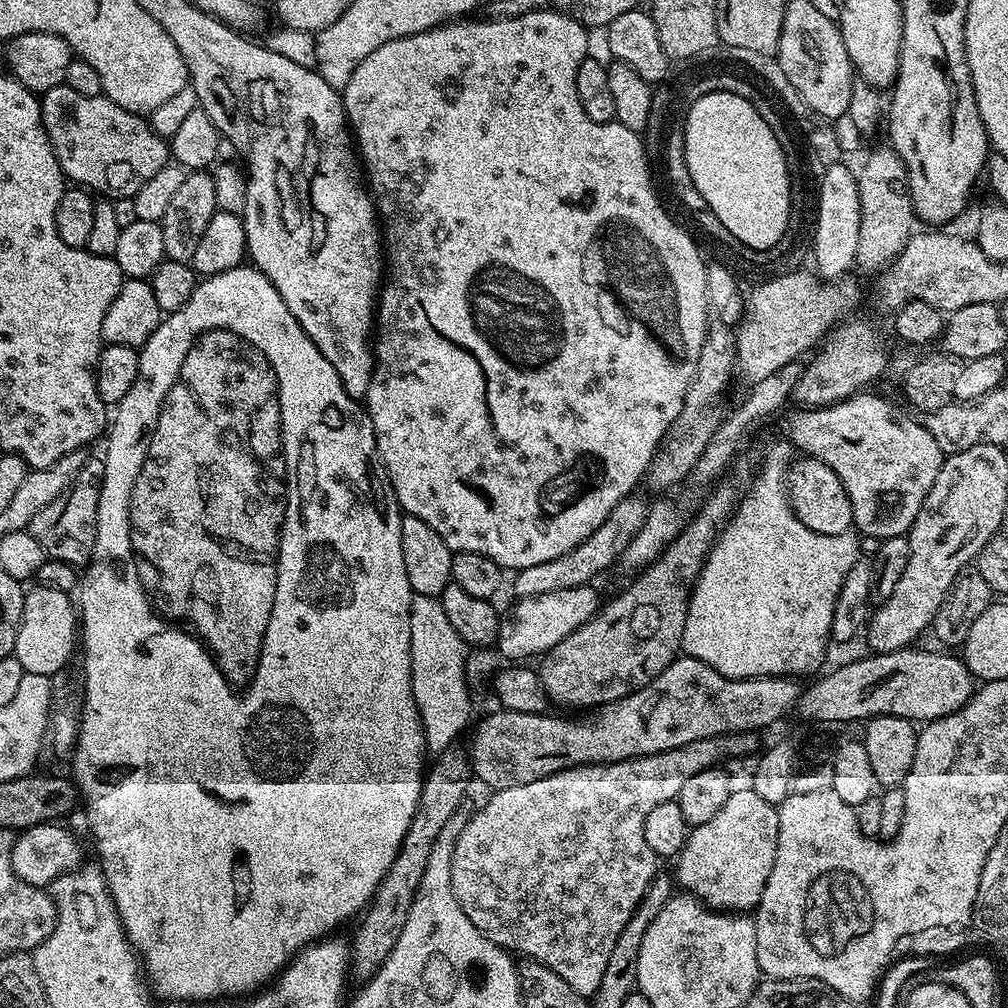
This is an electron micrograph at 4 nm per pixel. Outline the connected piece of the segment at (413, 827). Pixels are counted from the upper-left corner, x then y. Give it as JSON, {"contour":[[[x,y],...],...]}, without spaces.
{"contour":[[[460,746],[447,748],[435,760],[436,765],[433,768],[431,765],[424,773],[420,805],[410,822],[410,830],[406,830],[406,838],[402,838],[402,846],[394,862],[390,862],[390,870],[382,878],[368,907],[363,909],[359,917],[360,925],[356,928],[356,937],[351,937],[350,972],[360,982],[369,980],[384,965],[386,958],[390,956],[390,950],[394,950],[394,942],[398,942],[398,934],[402,934],[402,926],[406,926],[406,914],[410,914],[410,906],[422,882],[422,874],[426,874],[426,861],[430,858],[434,838],[438,838],[438,833],[442,826],[446,826],[450,814],[458,810],[462,798],[469,795],[468,780],[473,779],[472,762],[465,749]]]}

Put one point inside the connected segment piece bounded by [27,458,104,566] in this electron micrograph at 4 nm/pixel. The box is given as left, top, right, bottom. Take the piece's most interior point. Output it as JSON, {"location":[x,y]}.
{"location":[66,529]}

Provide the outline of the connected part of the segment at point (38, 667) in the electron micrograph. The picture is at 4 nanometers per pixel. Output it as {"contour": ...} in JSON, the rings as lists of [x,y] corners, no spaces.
{"contour":[[[32,586],[25,591],[22,622],[14,655],[25,672],[55,677],[68,664],[72,651],[78,648],[78,608],[73,597],[62,590]]]}

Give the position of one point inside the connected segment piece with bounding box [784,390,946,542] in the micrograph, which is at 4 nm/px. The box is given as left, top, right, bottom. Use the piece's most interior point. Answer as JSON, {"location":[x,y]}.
{"location":[886,462]}

